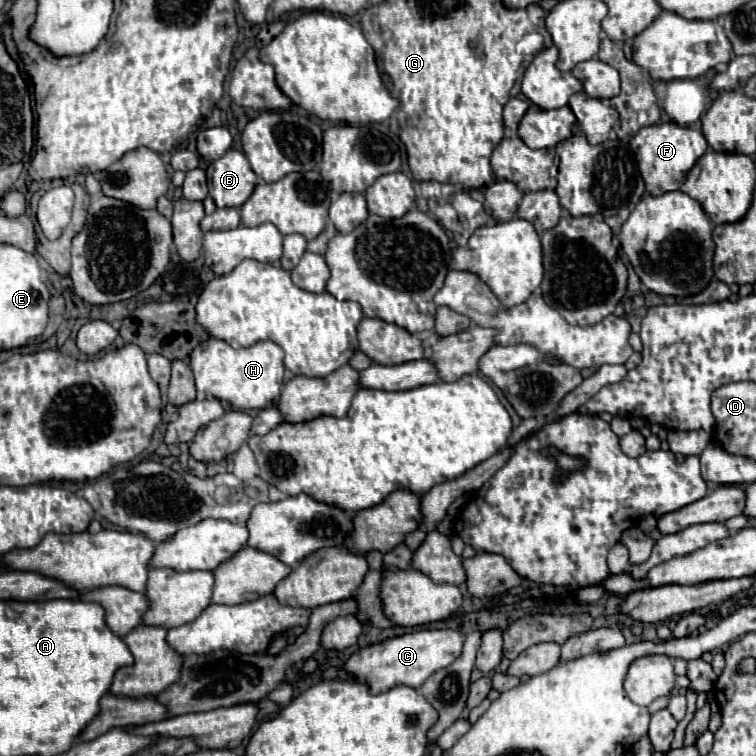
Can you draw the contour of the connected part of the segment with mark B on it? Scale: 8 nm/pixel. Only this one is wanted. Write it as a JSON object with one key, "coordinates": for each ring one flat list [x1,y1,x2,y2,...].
{"coordinates":[[233,148,207,168,207,178,209,196,217,208,239,208,257,184,257,174,251,170,245,154]]}

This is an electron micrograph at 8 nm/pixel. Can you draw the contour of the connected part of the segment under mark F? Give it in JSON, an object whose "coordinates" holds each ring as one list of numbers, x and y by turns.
{"coordinates":[[665,122,665,124,653,124,653,126,641,128,633,136,631,146,637,146,635,158,637,158,637,164,639,164,639,172,645,180,647,192,653,194,653,196,659,196,663,192,679,190,687,172,705,154,707,140,705,140,701,130,679,126,675,122]]}

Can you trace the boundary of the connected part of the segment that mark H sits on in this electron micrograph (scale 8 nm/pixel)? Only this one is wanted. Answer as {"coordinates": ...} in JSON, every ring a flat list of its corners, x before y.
{"coordinates":[[209,338,191,352,191,370,199,392,205,392,217,400,229,402,237,410,261,410,267,408,283,386,283,350,275,342,259,342,249,348,231,348,225,340]]}

